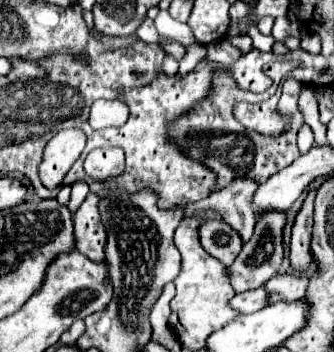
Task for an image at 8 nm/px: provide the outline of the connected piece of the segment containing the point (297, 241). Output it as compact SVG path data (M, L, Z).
M309 192L309 196L305 198L295 224L293 224L293 232L291 232L291 266L299 272L303 272L309 262L313 262L311 250L309 250L309 238L311 238L311 228L313 228L313 198L315 192Z

